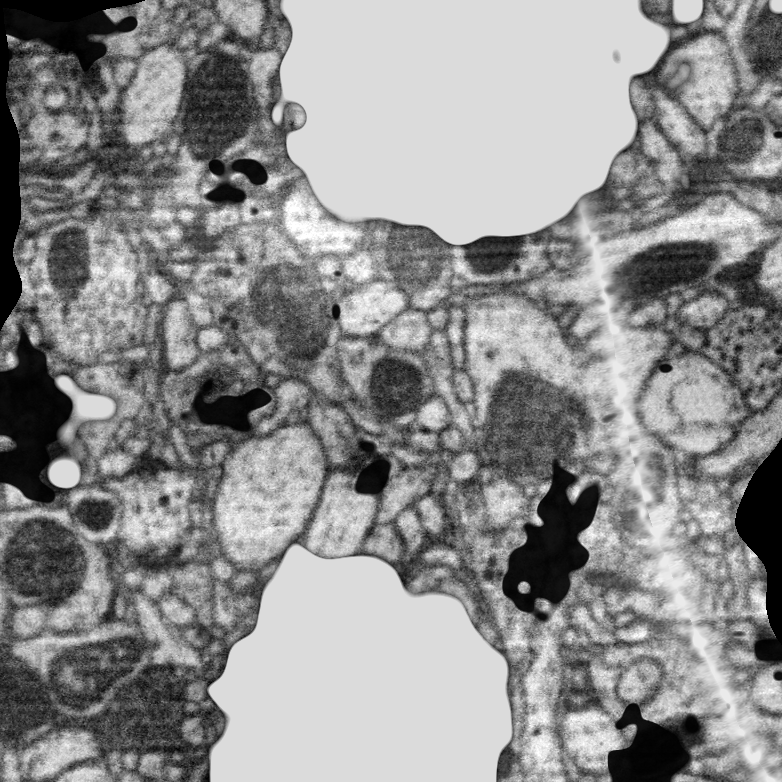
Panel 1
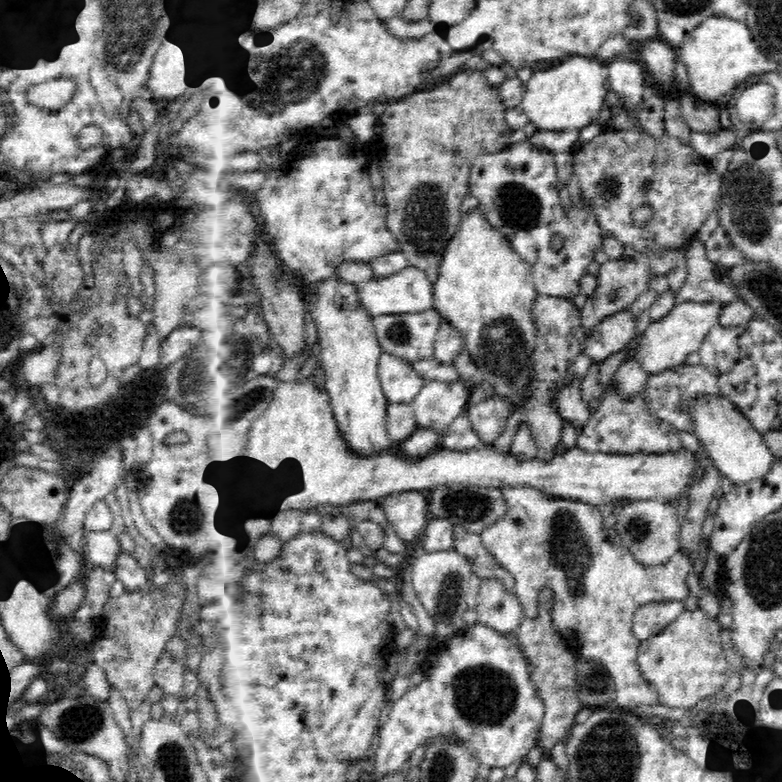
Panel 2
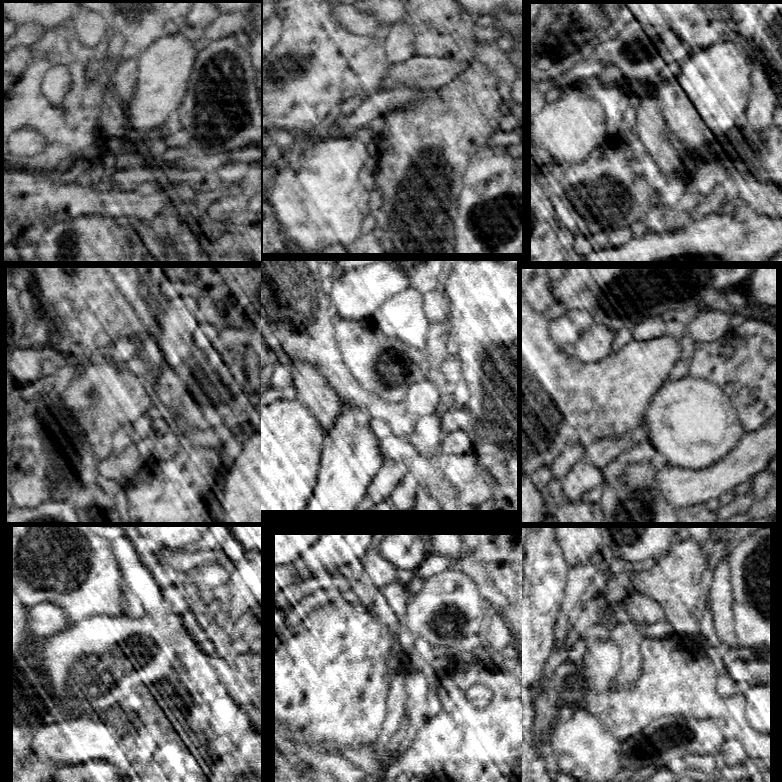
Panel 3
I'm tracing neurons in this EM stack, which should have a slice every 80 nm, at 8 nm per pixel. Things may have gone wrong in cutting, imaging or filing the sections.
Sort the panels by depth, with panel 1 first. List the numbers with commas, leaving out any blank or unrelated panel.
1, 3, 2

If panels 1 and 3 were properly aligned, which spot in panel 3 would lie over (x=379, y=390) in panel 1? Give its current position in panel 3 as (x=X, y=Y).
(x=371, y=370)

